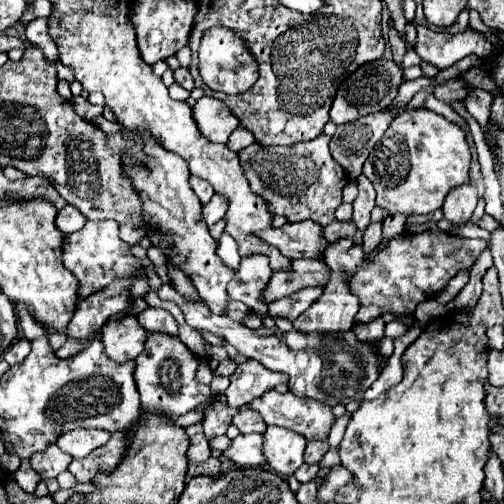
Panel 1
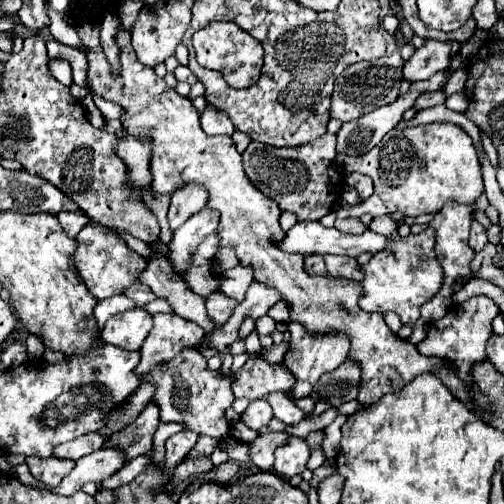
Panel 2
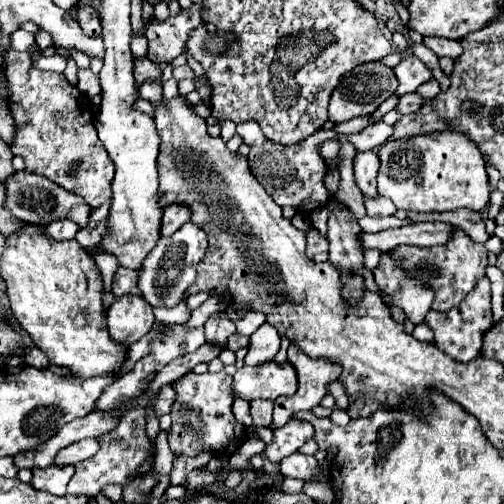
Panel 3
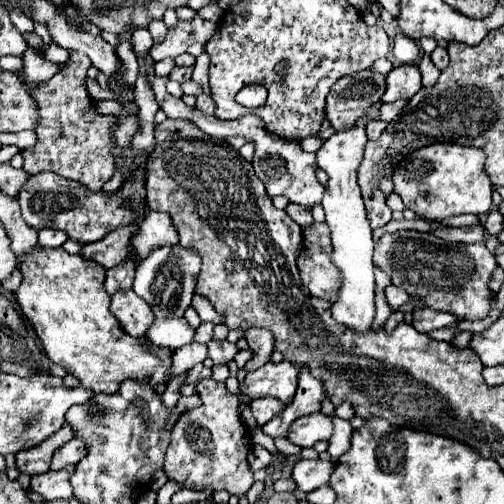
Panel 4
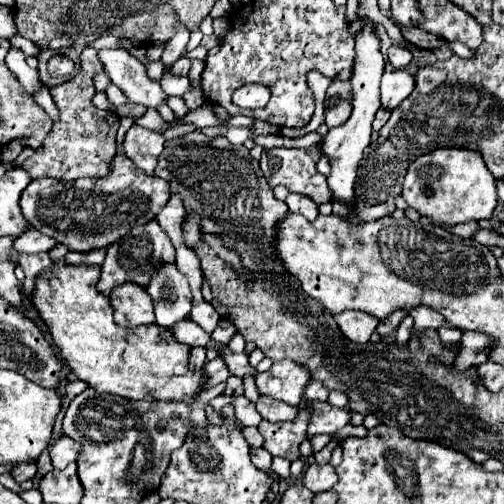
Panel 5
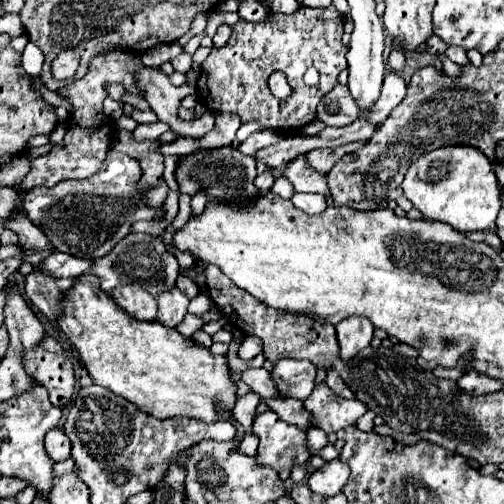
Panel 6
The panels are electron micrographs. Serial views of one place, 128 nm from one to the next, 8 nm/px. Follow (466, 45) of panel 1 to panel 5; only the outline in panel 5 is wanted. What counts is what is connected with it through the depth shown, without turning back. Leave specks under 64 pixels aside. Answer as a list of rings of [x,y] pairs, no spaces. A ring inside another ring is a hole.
[[[386,70],[382,76],[380,96],[384,96],[382,106],[396,108],[404,98],[408,98],[414,90],[414,76],[406,70]]]

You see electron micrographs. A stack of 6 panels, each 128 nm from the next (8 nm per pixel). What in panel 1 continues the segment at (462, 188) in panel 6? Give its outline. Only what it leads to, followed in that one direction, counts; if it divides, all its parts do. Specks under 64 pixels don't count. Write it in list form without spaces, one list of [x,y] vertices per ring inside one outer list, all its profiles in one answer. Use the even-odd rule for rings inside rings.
[[[406,110],[392,120],[384,138],[364,162],[364,176],[374,184],[376,206],[388,212],[430,214],[442,208],[450,188],[470,176],[470,148],[464,130],[444,116],[428,110]]]

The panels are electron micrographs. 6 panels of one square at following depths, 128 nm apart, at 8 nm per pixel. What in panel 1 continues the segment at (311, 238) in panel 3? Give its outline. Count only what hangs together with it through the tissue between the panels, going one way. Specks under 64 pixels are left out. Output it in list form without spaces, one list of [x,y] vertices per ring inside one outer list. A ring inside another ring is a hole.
[[[294,260],[290,270],[274,272],[272,284],[268,284],[268,296],[272,296],[274,302],[308,286],[324,286],[326,280],[328,268],[322,260]]]

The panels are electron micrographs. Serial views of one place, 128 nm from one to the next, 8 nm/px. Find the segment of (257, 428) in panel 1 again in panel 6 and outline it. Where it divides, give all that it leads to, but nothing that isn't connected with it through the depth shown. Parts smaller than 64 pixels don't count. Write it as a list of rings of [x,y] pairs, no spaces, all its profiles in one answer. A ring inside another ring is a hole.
[[[268,398],[264,400],[272,412],[276,412],[284,422],[294,424],[298,428],[308,428],[308,412],[304,412],[304,406],[300,400],[292,398]]]

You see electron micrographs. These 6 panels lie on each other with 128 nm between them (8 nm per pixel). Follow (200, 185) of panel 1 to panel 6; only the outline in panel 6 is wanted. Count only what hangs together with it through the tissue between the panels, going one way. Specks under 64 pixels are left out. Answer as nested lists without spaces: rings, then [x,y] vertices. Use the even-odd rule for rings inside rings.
[[[130,232],[128,236],[124,236],[112,248],[112,252],[108,252],[106,256],[102,256],[100,260],[94,260],[90,272],[100,278],[100,282],[102,282],[100,286],[106,292],[110,292],[112,288],[116,288],[120,284],[140,284],[152,296],[158,296],[160,292],[176,286],[178,260],[166,250],[166,246],[164,246],[164,242],[162,242],[160,236]]]

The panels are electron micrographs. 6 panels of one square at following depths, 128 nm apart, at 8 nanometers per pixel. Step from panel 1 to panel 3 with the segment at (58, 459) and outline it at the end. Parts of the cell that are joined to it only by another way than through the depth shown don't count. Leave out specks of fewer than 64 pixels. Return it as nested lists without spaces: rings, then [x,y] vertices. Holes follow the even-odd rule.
[[[50,464],[46,468],[34,468],[32,470],[32,486],[36,490],[42,490],[42,492],[50,492],[50,494],[56,494],[56,496],[64,496],[66,494],[66,484],[68,480],[74,476],[74,466],[56,466],[56,464]]]

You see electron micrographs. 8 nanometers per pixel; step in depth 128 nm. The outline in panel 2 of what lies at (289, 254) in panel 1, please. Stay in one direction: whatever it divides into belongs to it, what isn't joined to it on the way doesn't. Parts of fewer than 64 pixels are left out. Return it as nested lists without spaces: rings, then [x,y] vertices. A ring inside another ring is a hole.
[[[298,222],[292,226],[276,246],[290,254],[344,254],[358,258],[362,252],[380,252],[388,240],[372,230],[366,230],[360,236],[338,232],[336,228],[326,228],[320,222]]]

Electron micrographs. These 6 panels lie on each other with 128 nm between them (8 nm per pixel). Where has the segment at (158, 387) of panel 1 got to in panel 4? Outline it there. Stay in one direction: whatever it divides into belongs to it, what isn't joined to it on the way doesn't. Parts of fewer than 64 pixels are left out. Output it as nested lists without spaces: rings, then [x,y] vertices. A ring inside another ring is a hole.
[[[212,378],[196,382],[196,394],[202,404],[198,408],[180,414],[172,428],[170,446],[164,460],[164,470],[170,480],[182,482],[192,490],[228,490],[230,494],[246,494],[254,484],[254,474],[248,468],[246,454],[246,428],[238,412],[238,396],[226,390],[224,382]]]

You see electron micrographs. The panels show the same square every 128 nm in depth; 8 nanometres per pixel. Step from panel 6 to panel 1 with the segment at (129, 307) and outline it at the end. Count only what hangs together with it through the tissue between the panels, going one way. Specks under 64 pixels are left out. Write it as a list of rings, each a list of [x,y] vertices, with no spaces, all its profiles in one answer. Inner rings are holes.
[[[116,318],[104,324],[102,344],[110,360],[122,364],[134,360],[144,348],[144,328],[136,318]]]

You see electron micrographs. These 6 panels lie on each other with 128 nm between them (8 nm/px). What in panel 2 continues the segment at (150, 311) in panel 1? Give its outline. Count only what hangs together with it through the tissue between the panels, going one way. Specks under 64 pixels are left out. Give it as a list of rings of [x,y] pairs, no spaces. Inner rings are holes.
[[[154,314],[152,320],[154,328],[140,350],[142,360],[136,368],[138,376],[176,356],[182,348],[196,346],[204,338],[204,330],[198,324],[192,324],[176,314]]]

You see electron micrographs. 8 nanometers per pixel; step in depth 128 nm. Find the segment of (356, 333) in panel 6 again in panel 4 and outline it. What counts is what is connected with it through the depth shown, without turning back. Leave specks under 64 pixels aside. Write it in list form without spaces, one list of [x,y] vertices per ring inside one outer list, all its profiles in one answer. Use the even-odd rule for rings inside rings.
[[[360,118],[352,130],[336,132],[332,138],[328,138],[316,154],[318,168],[322,168],[330,176],[324,190],[322,206],[326,212],[326,224],[330,228],[330,238],[334,248],[330,258],[342,276],[340,296],[332,304],[332,316],[338,324],[354,328],[358,332],[368,330],[374,320],[374,264],[372,264],[374,242],[372,242],[372,228],[368,224],[364,202],[356,182],[356,168],[362,162],[366,140],[368,140],[366,120]]]

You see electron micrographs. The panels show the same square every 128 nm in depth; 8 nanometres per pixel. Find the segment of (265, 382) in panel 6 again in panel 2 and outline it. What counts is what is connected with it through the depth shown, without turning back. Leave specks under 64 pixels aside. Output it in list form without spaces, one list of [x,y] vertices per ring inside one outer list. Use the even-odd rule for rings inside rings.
[[[216,290],[206,298],[206,308],[208,308],[208,316],[212,316],[212,320],[216,320],[216,324],[224,324],[236,308],[236,300],[232,300],[224,292]]]

